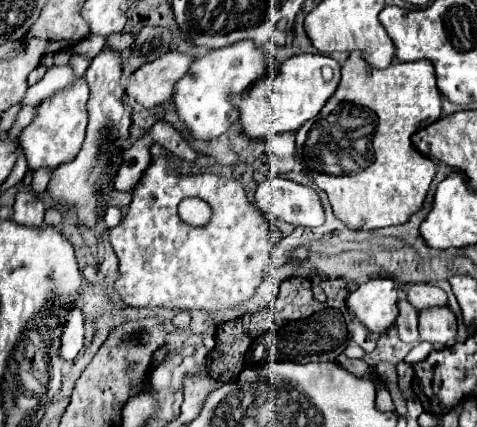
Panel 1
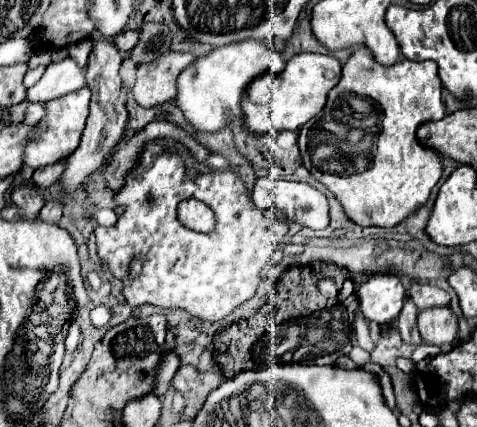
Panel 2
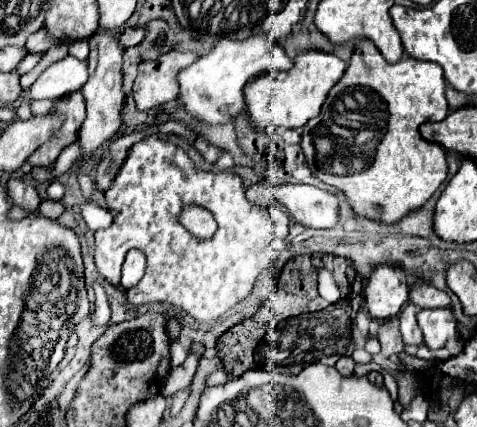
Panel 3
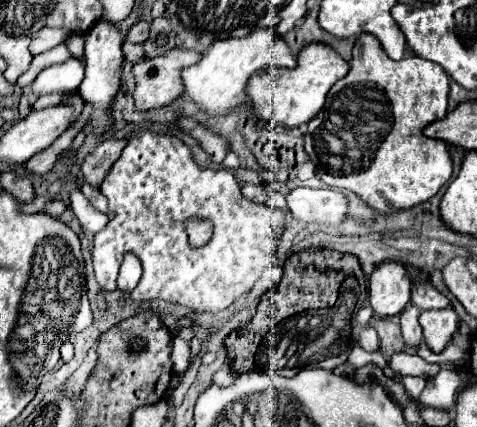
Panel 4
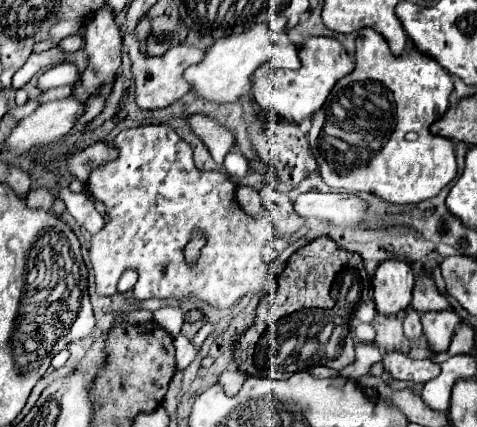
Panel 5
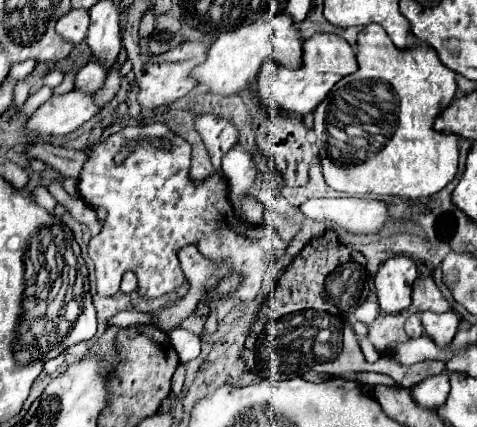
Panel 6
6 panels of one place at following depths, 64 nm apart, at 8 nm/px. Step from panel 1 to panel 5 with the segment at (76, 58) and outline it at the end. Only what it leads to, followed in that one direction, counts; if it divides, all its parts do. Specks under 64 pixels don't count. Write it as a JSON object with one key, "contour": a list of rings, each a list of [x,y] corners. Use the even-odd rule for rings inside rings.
{"contour":[[[68,36],[68,38],[64,38],[62,42],[58,42],[56,48],[60,48],[60,50],[66,52],[66,54],[76,52],[78,48],[82,48],[82,38],[78,38],[78,36]]]}

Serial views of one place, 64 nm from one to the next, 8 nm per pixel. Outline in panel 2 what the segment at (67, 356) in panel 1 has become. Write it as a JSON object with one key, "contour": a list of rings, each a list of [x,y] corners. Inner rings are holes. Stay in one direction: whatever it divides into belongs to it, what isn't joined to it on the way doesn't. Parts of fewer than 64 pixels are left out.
{"contour":[[[74,322],[74,324],[70,326],[68,338],[66,338],[66,352],[74,352],[76,346],[78,346],[78,342],[80,342],[80,328],[78,328],[78,324]]]}

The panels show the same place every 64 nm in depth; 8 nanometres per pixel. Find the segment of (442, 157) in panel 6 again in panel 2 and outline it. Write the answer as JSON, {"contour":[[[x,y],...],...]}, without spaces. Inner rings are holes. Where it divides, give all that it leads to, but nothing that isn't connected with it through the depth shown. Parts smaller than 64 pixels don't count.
{"contour":[[[358,46],[358,48],[354,50],[354,54],[350,56],[350,60],[344,64],[342,78],[340,78],[340,82],[330,90],[328,102],[326,102],[326,106],[322,108],[322,112],[320,112],[316,118],[308,120],[308,122],[300,128],[298,144],[300,144],[300,152],[306,154],[306,156],[302,156],[304,166],[312,172],[312,176],[314,176],[316,180],[326,182],[326,186],[330,188],[330,192],[334,192],[334,194],[338,196],[338,200],[340,200],[340,204],[342,204],[342,208],[344,208],[344,212],[348,214],[350,220],[354,220],[354,222],[360,224],[360,226],[386,226],[386,228],[390,228],[390,226],[400,224],[400,222],[402,222],[406,216],[410,216],[412,212],[416,212],[416,210],[428,200],[432,188],[434,188],[434,186],[438,184],[438,180],[442,178],[442,158],[440,158],[440,154],[438,154],[436,150],[432,150],[432,148],[424,148],[424,146],[420,144],[420,140],[416,138],[416,130],[418,130],[418,126],[420,126],[422,122],[442,120],[444,116],[446,116],[446,106],[444,106],[444,102],[442,102],[442,82],[440,82],[440,78],[438,78],[438,64],[434,64],[434,62],[412,62],[412,60],[406,60],[406,58],[404,58],[404,60],[392,64],[392,66],[382,66],[382,64],[378,64],[378,62],[374,60],[374,54],[370,52],[370,48]]]}

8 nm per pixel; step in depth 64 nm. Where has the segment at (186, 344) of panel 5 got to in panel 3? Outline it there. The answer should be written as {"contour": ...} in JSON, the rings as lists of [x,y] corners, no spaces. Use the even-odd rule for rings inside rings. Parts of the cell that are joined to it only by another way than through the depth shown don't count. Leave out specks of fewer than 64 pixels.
{"contour":[[[176,340],[176,342],[172,344],[172,352],[170,352],[170,362],[172,362],[172,366],[182,366],[184,360],[186,360],[186,356],[188,356],[188,348],[182,346],[182,344]]]}

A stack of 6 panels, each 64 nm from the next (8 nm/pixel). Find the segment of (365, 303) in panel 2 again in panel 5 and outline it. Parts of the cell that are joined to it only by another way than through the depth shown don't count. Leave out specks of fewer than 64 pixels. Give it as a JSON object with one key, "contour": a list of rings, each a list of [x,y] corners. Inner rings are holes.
{"contour":[[[386,260],[378,266],[374,278],[374,302],[380,314],[398,314],[410,306],[414,272],[404,260]]]}

